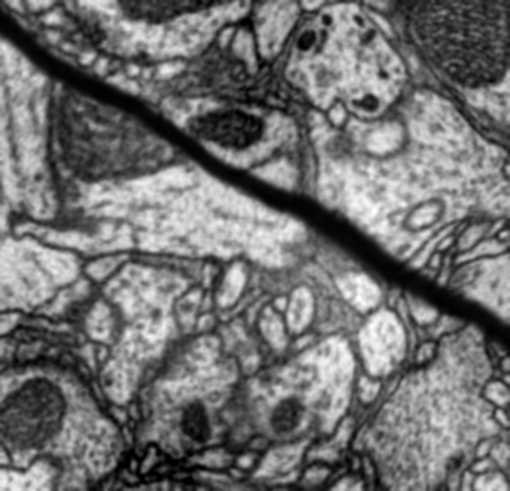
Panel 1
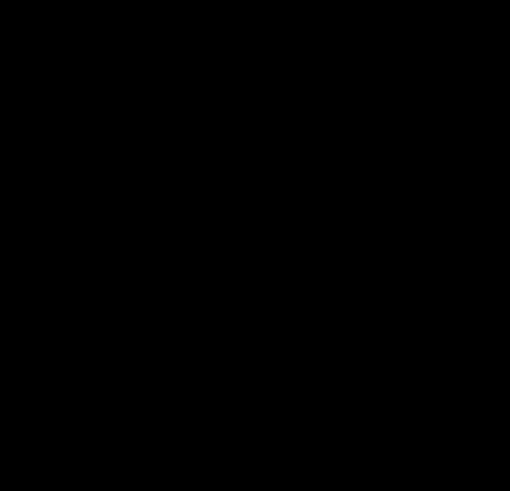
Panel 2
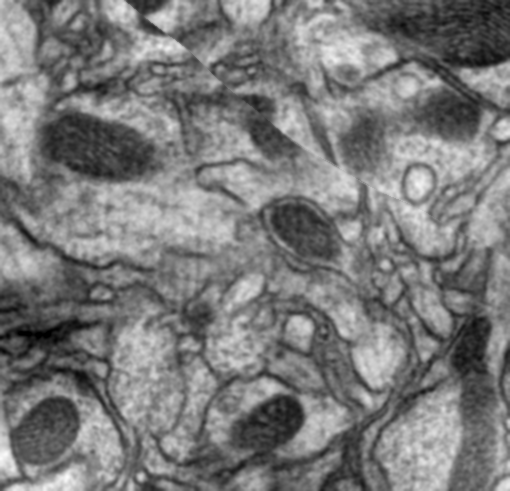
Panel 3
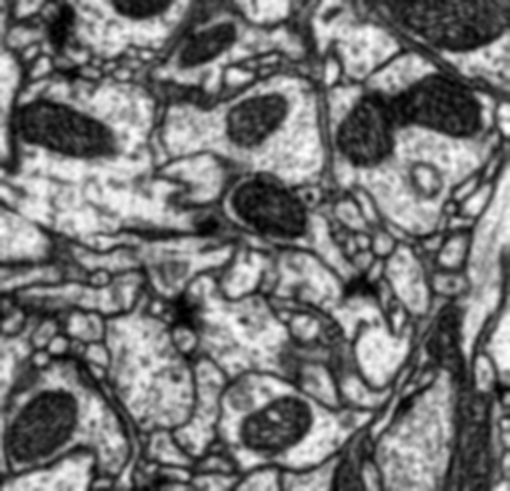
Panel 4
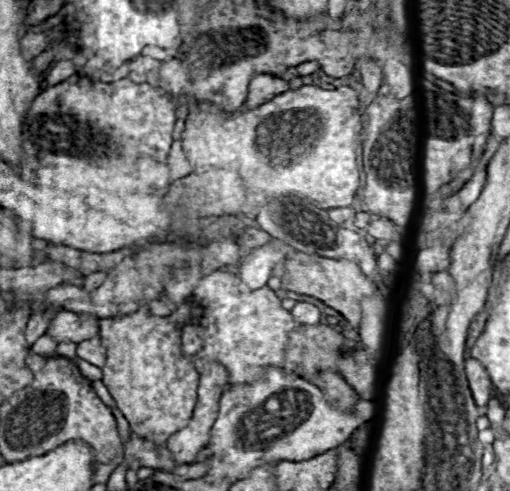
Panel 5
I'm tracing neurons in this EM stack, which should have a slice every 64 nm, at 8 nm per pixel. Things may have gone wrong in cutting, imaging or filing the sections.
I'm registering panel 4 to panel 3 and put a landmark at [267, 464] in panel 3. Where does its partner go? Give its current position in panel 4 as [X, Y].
[281, 465]

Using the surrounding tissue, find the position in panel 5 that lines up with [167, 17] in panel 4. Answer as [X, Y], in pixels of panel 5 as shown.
[183, 17]

